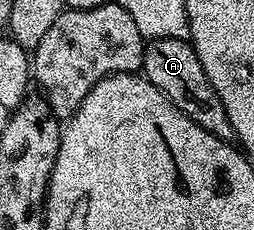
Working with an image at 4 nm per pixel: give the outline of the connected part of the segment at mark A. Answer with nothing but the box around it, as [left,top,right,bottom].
[144,39,233,141]

